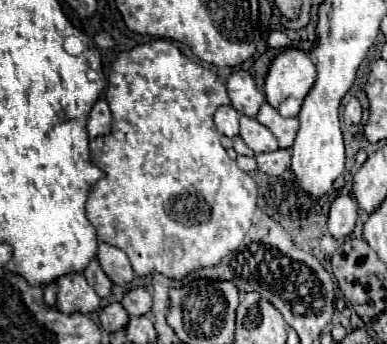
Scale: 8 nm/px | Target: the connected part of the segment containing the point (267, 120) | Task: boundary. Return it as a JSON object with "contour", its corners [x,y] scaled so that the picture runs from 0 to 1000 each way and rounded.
{"contour":[[[682,302],[661,349],[713,395],[724,430],[755,430],[770,384],[770,343],[729,343],[698,302]]]}

